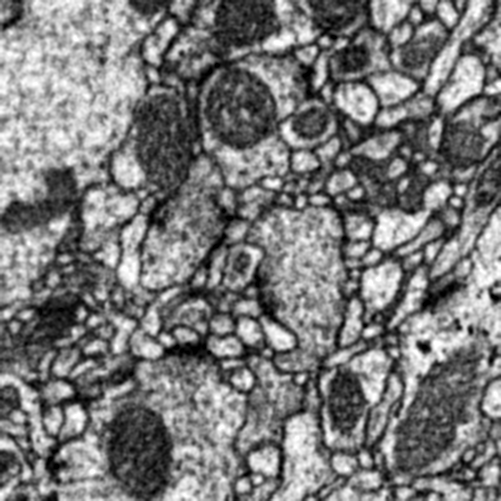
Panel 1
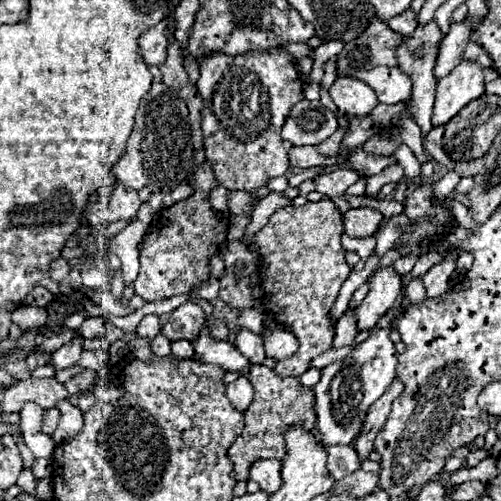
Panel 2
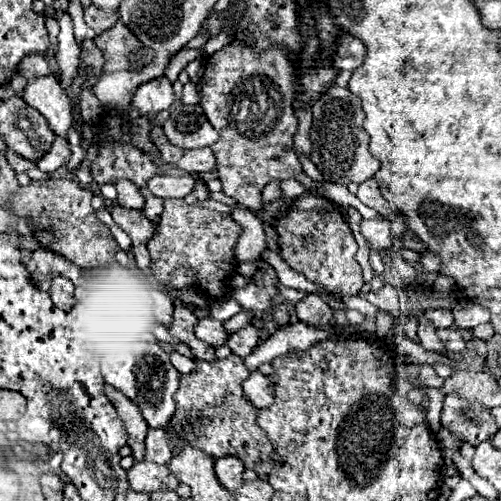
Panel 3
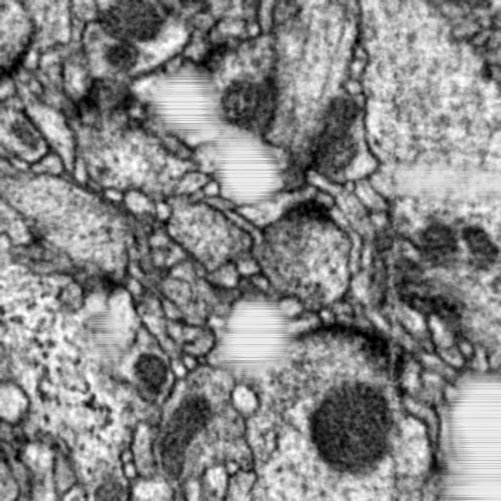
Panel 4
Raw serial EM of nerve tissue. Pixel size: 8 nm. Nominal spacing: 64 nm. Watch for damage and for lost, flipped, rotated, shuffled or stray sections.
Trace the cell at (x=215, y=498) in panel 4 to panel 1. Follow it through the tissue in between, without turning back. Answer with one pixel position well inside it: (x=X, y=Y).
(x=265, y=459)

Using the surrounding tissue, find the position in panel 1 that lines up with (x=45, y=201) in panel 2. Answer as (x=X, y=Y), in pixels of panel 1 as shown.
(x=46, y=204)

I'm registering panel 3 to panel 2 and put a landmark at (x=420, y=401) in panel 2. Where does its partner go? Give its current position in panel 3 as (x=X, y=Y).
(x=82, y=401)

